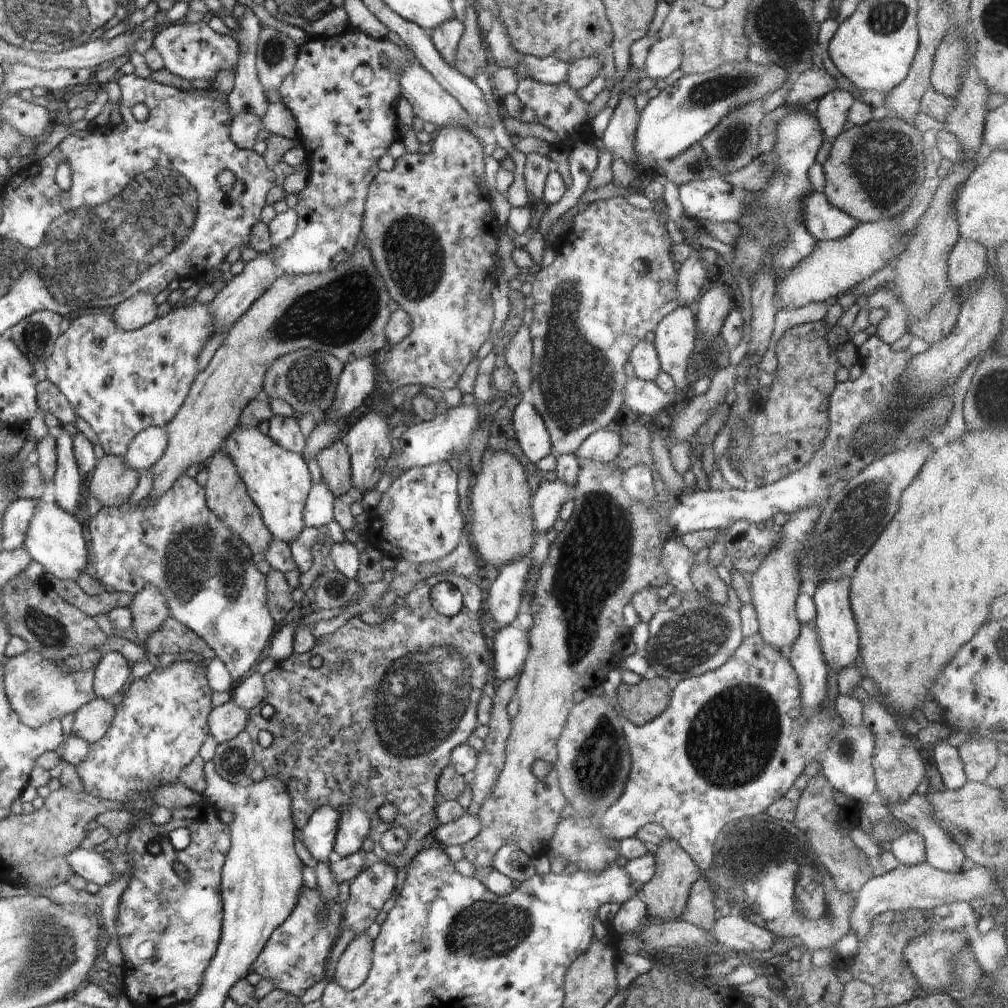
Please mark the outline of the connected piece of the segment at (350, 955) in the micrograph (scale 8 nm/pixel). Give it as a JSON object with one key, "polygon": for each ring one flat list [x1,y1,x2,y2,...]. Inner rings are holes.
{"polygon":[[364,931,348,944,336,963,333,979,347,991,356,990,368,978,373,957,373,942]]}

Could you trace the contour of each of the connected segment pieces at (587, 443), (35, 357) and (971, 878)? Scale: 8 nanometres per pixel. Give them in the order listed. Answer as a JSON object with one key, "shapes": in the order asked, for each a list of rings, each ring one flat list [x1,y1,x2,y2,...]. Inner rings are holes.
{"shapes":[[[596,430,582,442,575,452,577,458,582,461,594,459,602,464,611,464,622,453,622,435,612,430]],[[40,310,20,320,6,336,32,365,45,362,52,355,54,344,60,336,62,319,54,312]],[[920,862,916,866,900,863,894,870,872,877,856,893,856,906,850,917,852,932,856,934,859,942,864,942,868,938,871,922,878,914,908,909,928,911,948,902,969,902,976,896,990,896,996,886,1000,884,996,884,993,871,986,867,975,866,970,870,948,872,934,868,926,862]]]}

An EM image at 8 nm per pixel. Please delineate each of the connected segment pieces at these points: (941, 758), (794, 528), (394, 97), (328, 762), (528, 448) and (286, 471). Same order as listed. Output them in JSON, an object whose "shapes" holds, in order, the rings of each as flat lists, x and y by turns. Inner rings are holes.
{"shapes":[[[946,742,938,744,934,750,934,760,947,790,960,790,966,784,967,777,957,748]],[[823,506,818,508,802,508,798,512,789,514,788,520,783,526,782,542,778,546,774,546,760,562,758,570,752,574,752,582,750,582,750,590,752,593,752,606,756,611,759,624,759,633,762,640,770,646,776,648,782,656,790,656,794,642,798,640,801,624,796,616,796,600,800,594,800,576,798,576,798,556,800,550,806,544,806,538,810,536,810,532,814,530,814,524,820,514]],[[352,27,331,37,308,38,299,48,292,72,277,89,282,104,288,107,297,122,298,142,309,149,306,161,309,177,306,188,298,194,298,204,294,208,298,215,294,234,269,252,274,268,278,268,281,275,328,272,354,254,354,248,361,240,367,192,380,171,378,160,399,139,395,110,401,97,398,75,401,66,412,59,414,56,410,50,404,50,388,39,375,39]],[[434,574,426,580,418,580,414,584,414,588,410,588,410,592,405,596,405,604,401,608,395,608,391,616,384,623,378,626,367,625,358,617,348,619,343,626,336,628,334,632,315,639,314,646,306,654,292,653,286,660,281,661,271,671,266,673,262,680,266,687,267,695,264,700,249,711,249,717,245,726,245,731,250,733,253,742,253,755,256,765,262,766,265,770,266,778,281,780,288,789,292,799,292,818,294,826,303,829,308,822,310,815,321,806,328,805,338,809,339,812,346,808,353,798,351,797,351,788,354,785,362,785,369,794,365,811,369,818,370,830,369,835,374,841,373,851,382,862,389,864,391,867,401,869,408,866,410,861,423,849,424,845,430,839,430,834,441,825,437,817,435,806,438,803,437,780,443,768,450,766,450,755,454,747,464,744,468,737,472,734,477,724,477,706,482,698,483,686,488,682,488,672,492,670,490,656,487,655,486,642,484,640,484,627,480,624,480,616,482,615,482,604,485,599,485,588,472,582,464,576,456,576,450,574],[438,582,446,582,454,585,463,596,463,607,456,616,442,616,434,610,432,602,430,602,430,590,434,584],[312,656,320,656,322,664,320,668,312,668,310,666,310,658],[342,660,344,666,340,670,334,668,334,664],[262,730,268,730,272,734,273,741,269,747,264,748,258,744,258,734],[392,802,397,806,397,817,392,824,380,821,377,810,386,804],[402,825,408,831,408,836,404,848,397,853,386,852,379,843,382,835,392,826,398,827]],[[522,400,514,410,514,430,526,458,536,464,551,454,551,438,543,418,533,405]],[[240,425,224,440,220,449,232,458,234,466,238,468,238,474,250,498,260,509,268,532,274,538,288,545,292,544,304,530,304,507,313,485,303,456,274,444,267,434,258,430,258,427,246,428]]]}

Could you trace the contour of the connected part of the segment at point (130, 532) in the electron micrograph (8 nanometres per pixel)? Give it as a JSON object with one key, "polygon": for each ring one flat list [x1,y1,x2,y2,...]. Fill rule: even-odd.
{"polygon":[[184,473,170,486,168,492,164,492,164,494,158,498,158,502,152,500,150,496,147,496,140,504,136,504,136,506,130,506,130,504,127,503,122,504,122,506,112,506,112,508,110,508,110,506,108,506,108,508,103,506,98,513,91,515,86,521,88,523,87,535,90,536,91,558,93,559,91,574,97,577,102,583,102,586,112,586,116,592,128,592,133,596,136,595,138,591,142,591,146,587,149,587,150,584,152,584,154,588,158,588,158,592,161,592,162,596,164,596,164,602,166,602,169,617,174,618,174,620,180,622,180,624,184,624,186,628,190,628,194,634,198,634,198,636,212,648,216,656,222,660,222,664,226,666,226,670,228,670,232,680,242,678,242,676,252,668,253,664,260,662,264,657,271,637,274,634,274,626,276,626,267,608,266,576,256,567,258,557,248,548,248,544,246,544,238,534,234,534,234,532,232,532,226,524,223,524,222,520,208,508,205,503,205,488,198,485,196,479,189,478,188,475]]}

